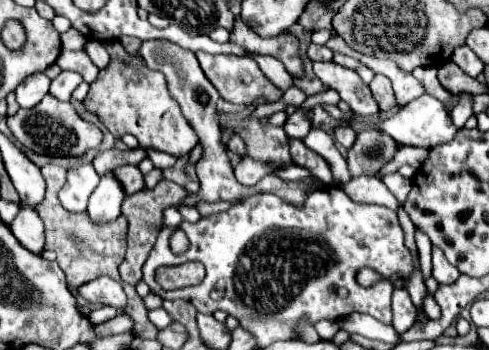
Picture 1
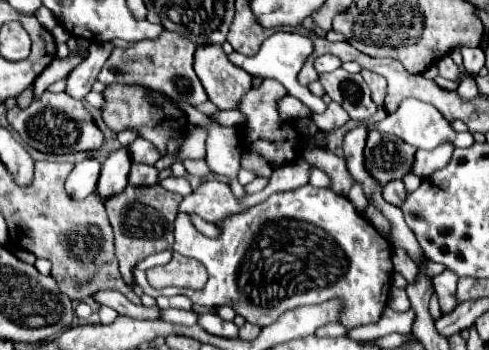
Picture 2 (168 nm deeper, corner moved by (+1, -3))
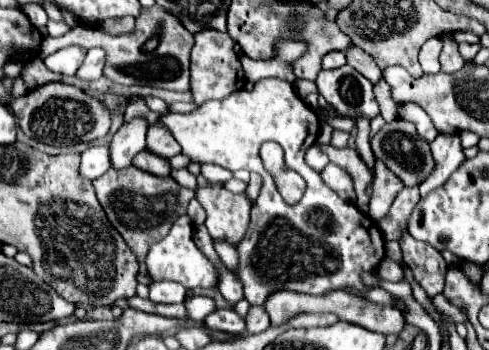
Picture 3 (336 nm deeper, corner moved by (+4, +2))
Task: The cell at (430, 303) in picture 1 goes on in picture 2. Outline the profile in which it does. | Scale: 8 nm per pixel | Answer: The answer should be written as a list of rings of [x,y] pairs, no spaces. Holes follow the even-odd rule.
[[[393,249],[392,263],[394,271],[400,273],[409,284],[415,282],[415,277],[418,273],[418,267],[404,249]]]

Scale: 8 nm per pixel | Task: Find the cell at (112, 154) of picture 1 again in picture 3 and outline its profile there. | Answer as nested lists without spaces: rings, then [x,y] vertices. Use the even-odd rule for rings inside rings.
[[[152,124],[150,132],[146,136],[146,148],[162,158],[172,158],[176,154],[180,154],[180,144],[174,140],[174,136],[168,132],[168,128],[164,128],[164,124]]]

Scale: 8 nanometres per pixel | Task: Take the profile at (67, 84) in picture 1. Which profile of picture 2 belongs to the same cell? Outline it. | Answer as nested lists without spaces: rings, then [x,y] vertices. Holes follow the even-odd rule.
[[[91,43],[89,51],[91,51],[89,57],[67,75],[65,93],[71,99],[83,99],[91,91],[91,85],[97,81],[97,75],[101,71],[103,63],[107,61],[109,53],[113,51],[113,45],[111,43]]]

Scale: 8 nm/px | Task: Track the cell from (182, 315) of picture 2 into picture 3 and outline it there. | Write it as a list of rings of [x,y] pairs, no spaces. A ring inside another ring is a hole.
[[[194,296],[194,300],[190,300],[190,304],[186,304],[186,310],[192,320],[202,322],[210,312],[216,310],[216,302],[208,296]]]

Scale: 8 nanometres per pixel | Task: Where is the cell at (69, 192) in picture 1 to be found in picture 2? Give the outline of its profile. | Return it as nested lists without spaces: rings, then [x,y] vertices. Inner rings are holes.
[[[85,159],[73,167],[65,181],[67,195],[73,199],[85,199],[91,195],[97,187],[97,177],[99,177],[99,161],[97,159]]]

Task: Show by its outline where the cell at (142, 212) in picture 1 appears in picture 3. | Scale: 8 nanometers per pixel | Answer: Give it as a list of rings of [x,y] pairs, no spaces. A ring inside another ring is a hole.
[[[134,166],[108,170],[104,176],[94,180],[94,188],[110,224],[122,234],[138,262],[144,262],[150,246],[166,236],[178,216],[186,214],[188,202],[194,198],[194,190],[180,186],[172,176],[154,176]]]

